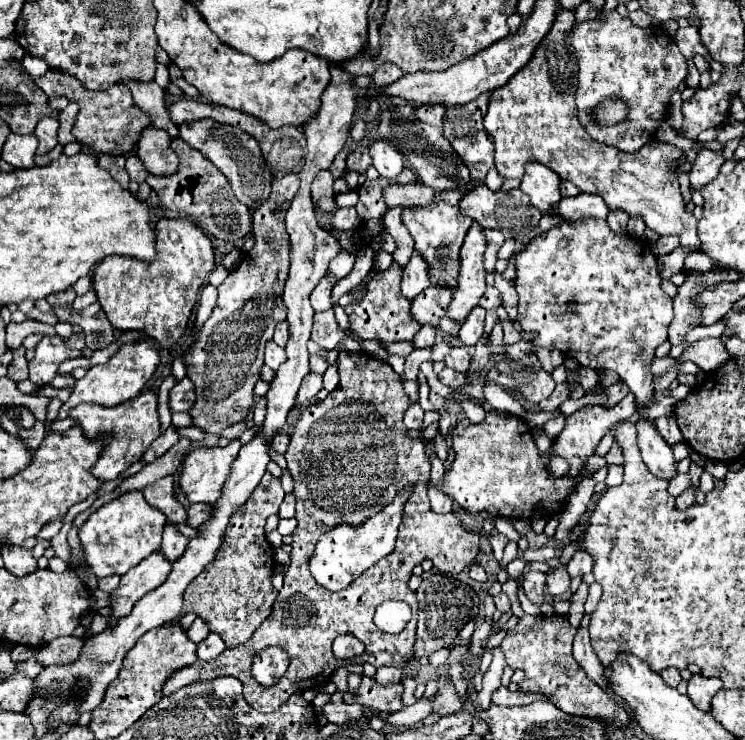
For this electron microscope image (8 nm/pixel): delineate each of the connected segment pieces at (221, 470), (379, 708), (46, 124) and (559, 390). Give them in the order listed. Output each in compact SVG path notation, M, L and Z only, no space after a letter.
M240 441L228 447L198 447L184 457L180 489L190 503L216 503L240 447Z
M364 677L358 689L344 693L344 703L358 703L376 713L396 713L402 709L402 691L404 687L400 683L378 685L374 679Z
M54 117L40 119L40 123L36 125L36 131L34 131L34 135L40 141L38 151L36 151L38 155L44 155L44 153L48 153L50 149L54 149L58 145L58 127L60 127L60 123Z
M562 383L552 391L552 395L548 399L540 401L538 405L542 411L556 411L568 397L570 397L570 387L568 387L568 383Z

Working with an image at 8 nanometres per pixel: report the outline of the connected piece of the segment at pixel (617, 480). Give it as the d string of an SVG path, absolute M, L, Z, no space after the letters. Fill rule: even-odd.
M610 465L608 467L608 477L606 477L606 487L614 487L614 485L620 485L622 483L622 477L624 477L624 469L622 467L616 467L616 465Z

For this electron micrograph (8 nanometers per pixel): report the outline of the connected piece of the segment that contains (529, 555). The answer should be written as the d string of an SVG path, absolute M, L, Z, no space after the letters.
M540 547L540 549L526 549L524 551L524 561L526 563L532 563L532 561L544 561L544 563L548 563L550 567L556 567L558 565L558 555L560 555L560 551L556 549L556 547Z

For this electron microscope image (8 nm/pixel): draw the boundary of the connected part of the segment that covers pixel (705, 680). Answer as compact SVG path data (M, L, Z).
M692 675L690 683L688 683L688 697L692 699L692 703L696 707L700 707L700 711L710 711L710 701L714 697L716 691L722 689L720 679L716 677L704 677L704 675Z

